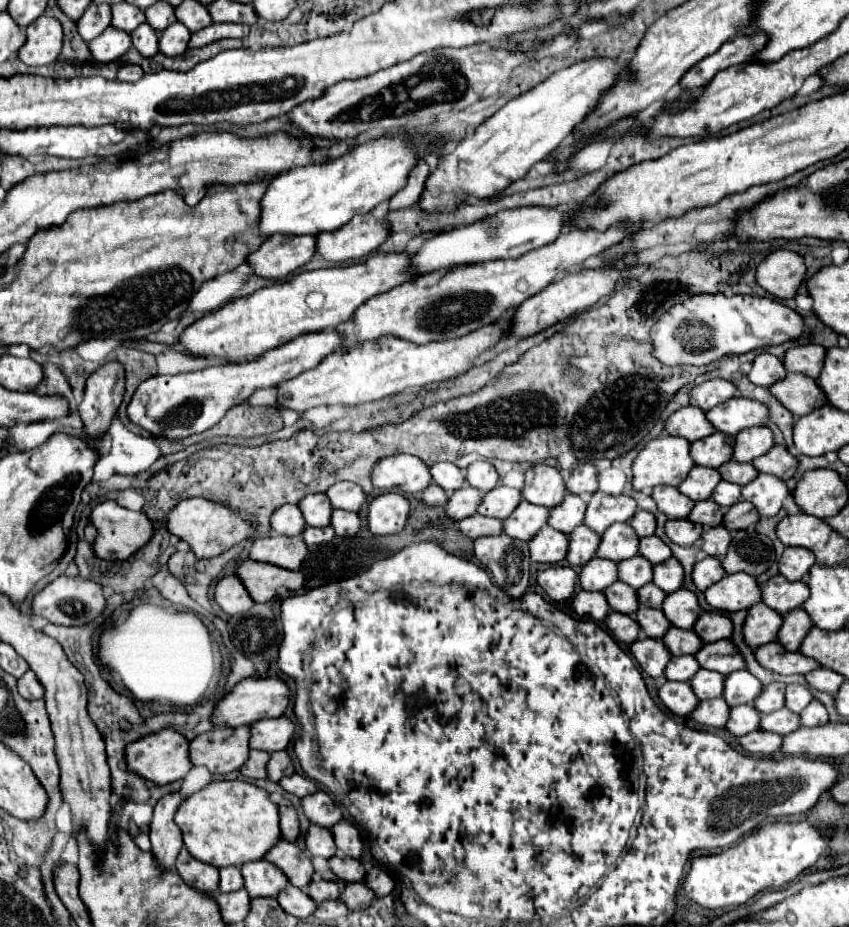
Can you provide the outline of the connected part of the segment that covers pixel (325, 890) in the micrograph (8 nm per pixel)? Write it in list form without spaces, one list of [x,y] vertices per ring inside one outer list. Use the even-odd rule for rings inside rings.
[[[317,877],[309,883],[307,887],[307,893],[309,897],[315,901],[315,903],[321,903],[325,899],[337,899],[337,895],[341,893],[341,885],[337,881],[325,881],[325,879],[319,879]]]

